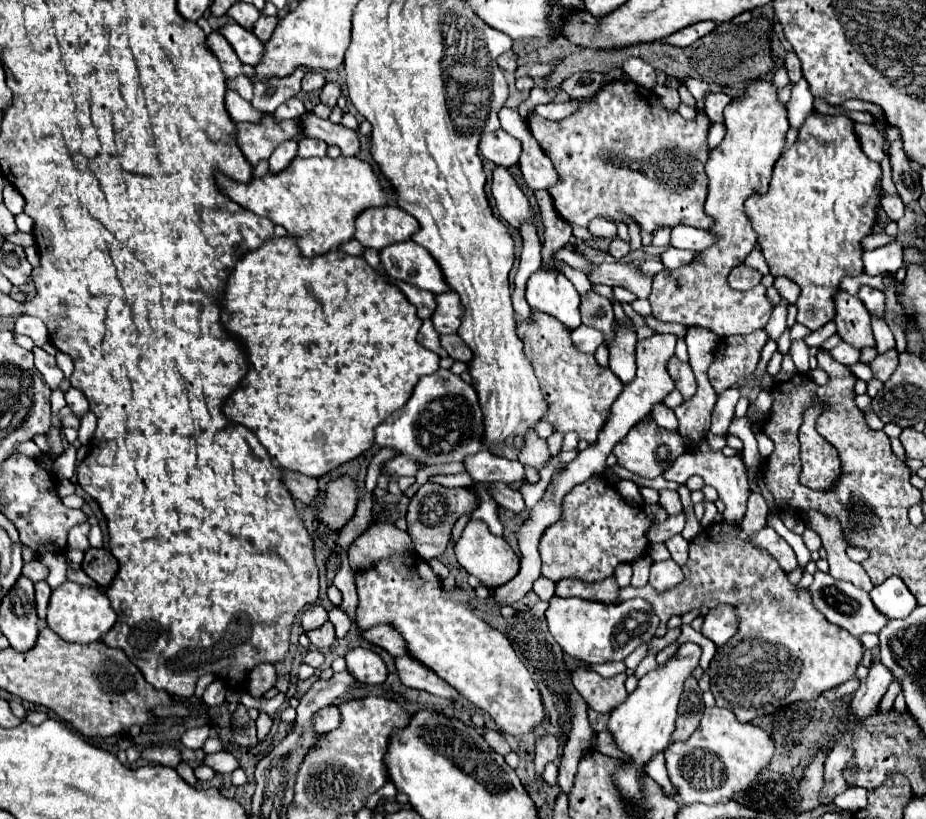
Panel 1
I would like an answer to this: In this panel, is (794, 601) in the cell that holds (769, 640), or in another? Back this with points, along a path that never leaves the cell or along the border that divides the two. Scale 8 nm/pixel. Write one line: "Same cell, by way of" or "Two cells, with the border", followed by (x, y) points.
Same cell, by way of (778, 621)

